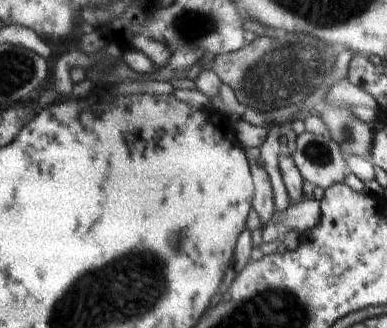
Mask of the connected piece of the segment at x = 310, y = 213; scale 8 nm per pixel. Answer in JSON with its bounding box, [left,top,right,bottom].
[272,199,320,234]

